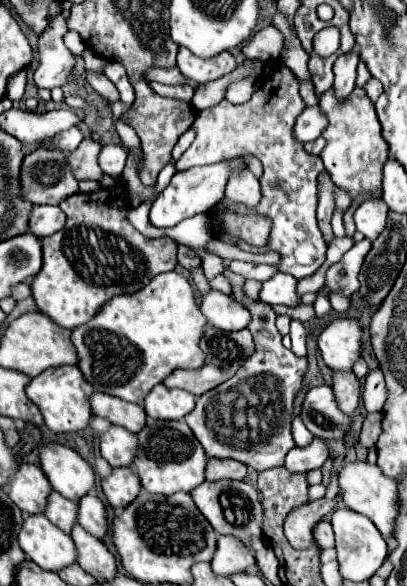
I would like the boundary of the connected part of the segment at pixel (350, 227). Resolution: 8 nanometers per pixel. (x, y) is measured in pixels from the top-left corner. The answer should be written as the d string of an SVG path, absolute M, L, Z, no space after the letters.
M357 200L357 202L353 202L349 209L344 213L343 223L345 226L346 236L353 237L356 232L356 225L353 219L353 214L357 207L361 205L361 201Z

